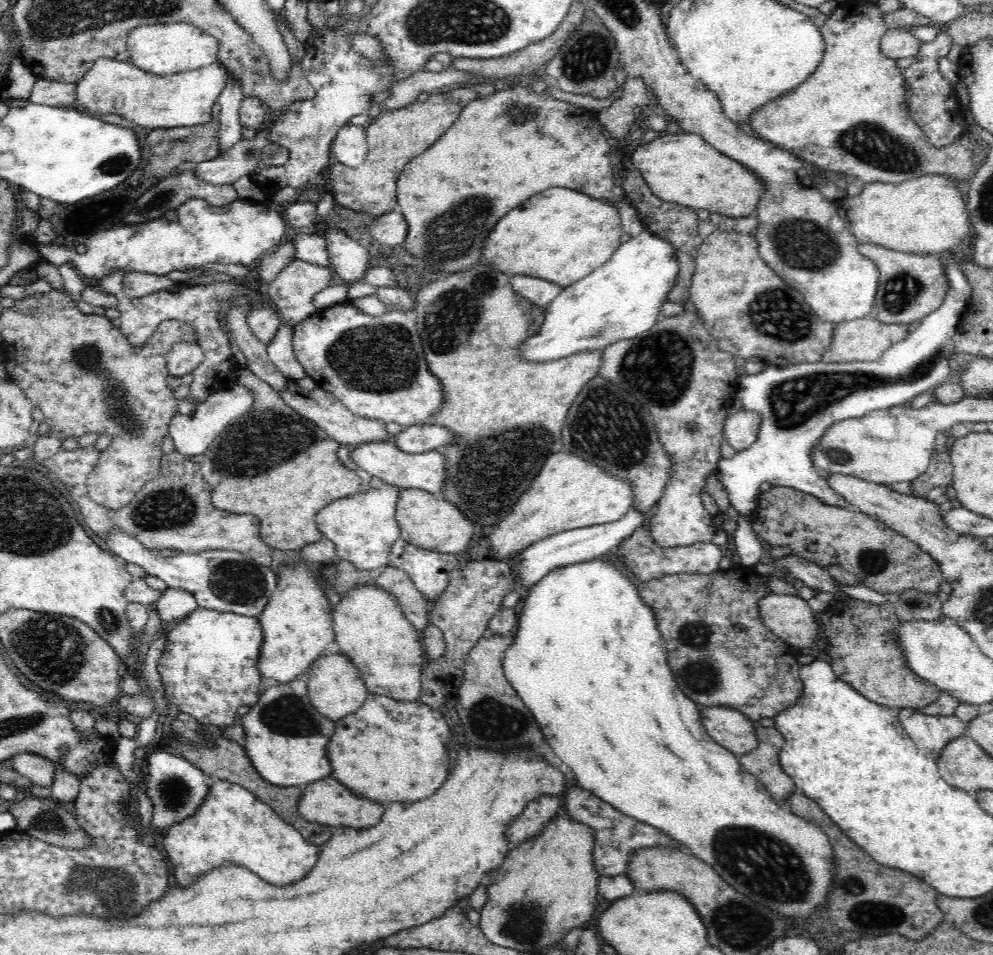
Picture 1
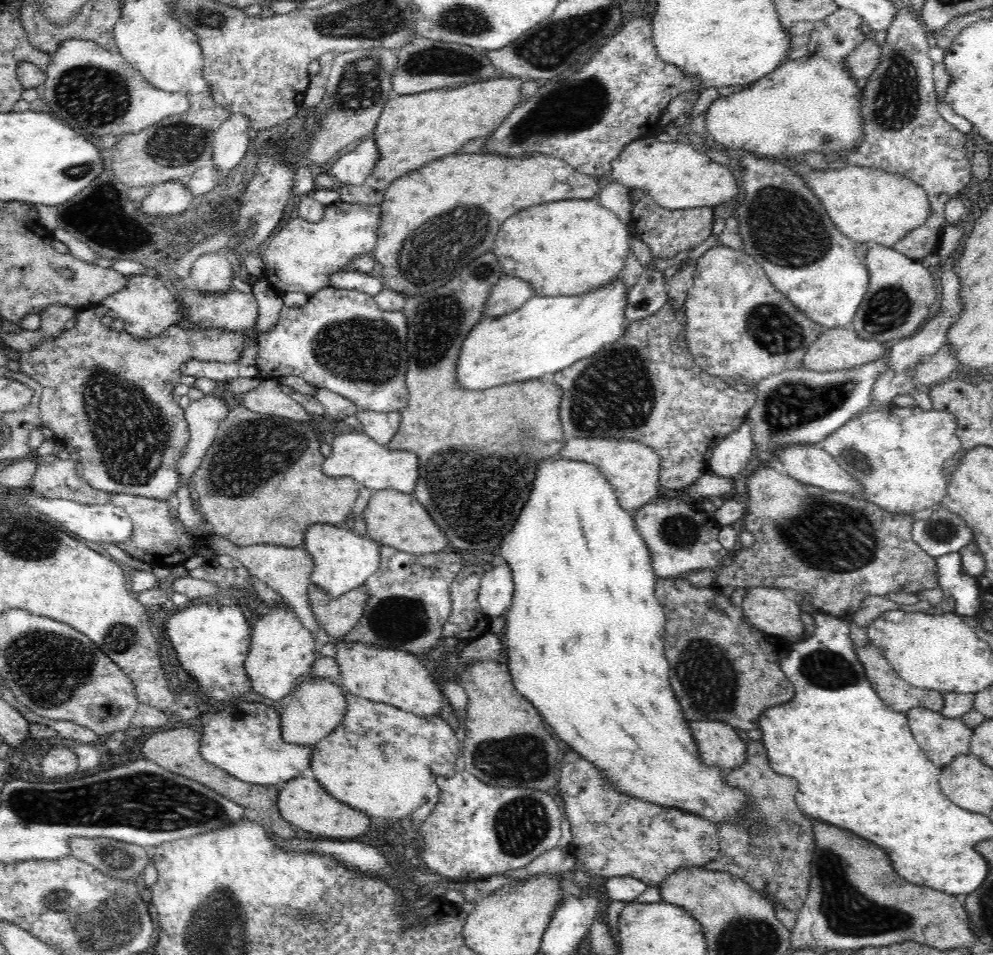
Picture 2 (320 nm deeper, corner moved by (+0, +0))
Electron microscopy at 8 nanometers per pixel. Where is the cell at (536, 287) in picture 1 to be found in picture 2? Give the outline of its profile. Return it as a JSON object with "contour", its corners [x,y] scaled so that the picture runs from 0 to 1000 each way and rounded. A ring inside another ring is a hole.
{"contour":[[[508,287],[493,303],[488,316],[488,329],[491,332],[514,329],[538,309],[533,295]]]}

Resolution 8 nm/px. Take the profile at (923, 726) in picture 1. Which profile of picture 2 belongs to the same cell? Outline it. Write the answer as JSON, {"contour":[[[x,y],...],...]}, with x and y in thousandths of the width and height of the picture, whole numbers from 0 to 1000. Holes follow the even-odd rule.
{"contour":[[[928,739],[913,743],[912,749],[922,777],[928,782],[931,790],[945,804],[957,800],[965,790],[975,790],[978,787],[977,776],[980,763],[971,758],[967,753],[953,752],[948,746],[933,742]]]}

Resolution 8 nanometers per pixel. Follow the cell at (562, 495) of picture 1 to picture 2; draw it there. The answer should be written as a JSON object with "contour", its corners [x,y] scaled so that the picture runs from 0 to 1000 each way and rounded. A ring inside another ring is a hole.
{"contour":[[[576,459],[565,471],[564,479],[568,481],[588,483],[602,488],[608,495],[608,499],[614,504],[622,528],[632,536],[638,536],[641,532],[653,528],[663,520],[665,511],[665,479],[663,474],[647,462],[638,460],[620,459]]]}

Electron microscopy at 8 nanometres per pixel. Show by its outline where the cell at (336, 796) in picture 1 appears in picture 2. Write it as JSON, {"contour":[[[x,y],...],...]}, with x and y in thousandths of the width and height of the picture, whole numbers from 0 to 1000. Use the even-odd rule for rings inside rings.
{"contour":[[[296,815],[281,824],[279,840],[283,855],[296,866],[308,871],[318,871],[330,877],[356,877],[367,873],[373,867],[373,857],[352,844],[334,836],[318,817],[314,815]]]}

